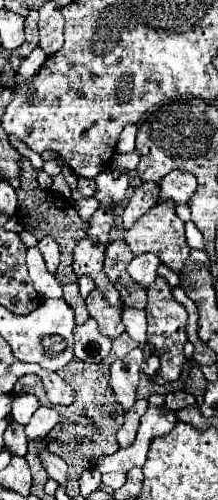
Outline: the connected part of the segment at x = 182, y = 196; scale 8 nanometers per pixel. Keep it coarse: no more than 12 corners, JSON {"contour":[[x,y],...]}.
{"contour":[[172,171],[160,181],[158,201],[190,203],[196,177]]}

